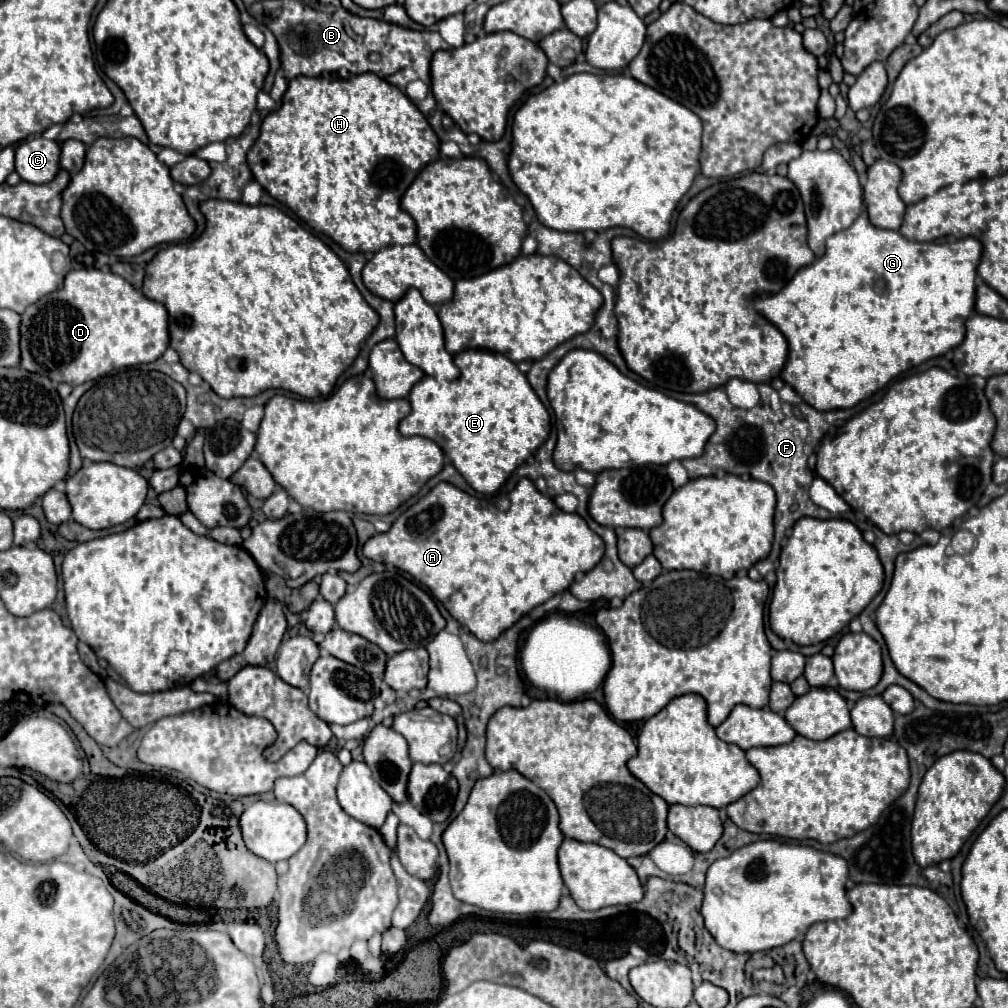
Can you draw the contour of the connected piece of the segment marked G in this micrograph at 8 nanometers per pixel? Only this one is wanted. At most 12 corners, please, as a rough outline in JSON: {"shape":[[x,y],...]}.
{"shape":[[860,214],[754,308],[812,408],[964,340],[976,238]]}

